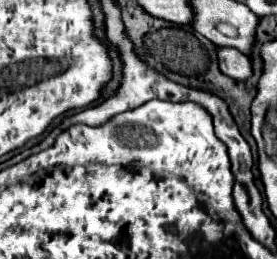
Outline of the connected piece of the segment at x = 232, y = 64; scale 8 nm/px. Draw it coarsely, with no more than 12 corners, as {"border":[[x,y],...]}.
{"border":[[232,47],[218,49],[224,75],[246,81],[250,59]]}

